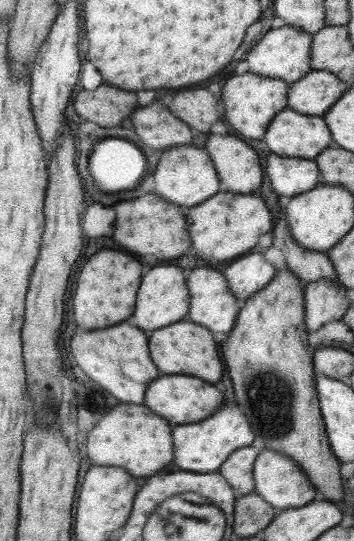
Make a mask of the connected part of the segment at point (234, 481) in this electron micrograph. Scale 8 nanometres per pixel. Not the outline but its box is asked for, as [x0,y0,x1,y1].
[218,437,264,498]

